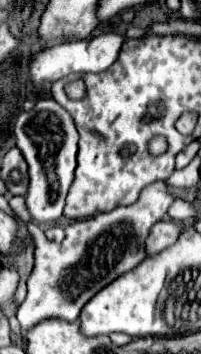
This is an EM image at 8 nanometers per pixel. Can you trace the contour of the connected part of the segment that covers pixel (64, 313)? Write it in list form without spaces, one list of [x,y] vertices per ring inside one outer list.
[[[154,182],[146,186],[132,206],[122,206],[112,212],[96,214],[88,220],[76,220],[66,228],[62,244],[50,244],[42,232],[36,240],[36,264],[28,278],[28,296],[18,308],[20,334],[24,336],[30,328],[44,320],[66,320],[74,322],[82,306],[104,286],[114,282],[138,266],[146,256],[146,238],[156,222],[160,222],[176,196],[168,190],[166,182]]]

